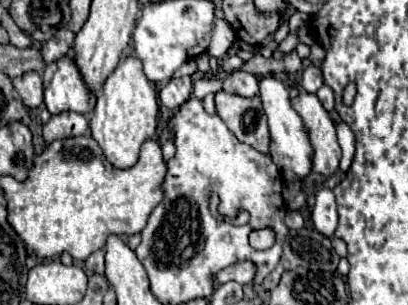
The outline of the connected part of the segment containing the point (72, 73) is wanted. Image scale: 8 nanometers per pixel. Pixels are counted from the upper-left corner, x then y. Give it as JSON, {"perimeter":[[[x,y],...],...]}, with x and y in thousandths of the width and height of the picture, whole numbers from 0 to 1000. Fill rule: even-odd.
{"perimeter":[[[157,180],[113,213],[108,233],[108,338],[123,370],[186,364],[216,377],[230,357],[235,311],[206,272],[181,187]]]}

